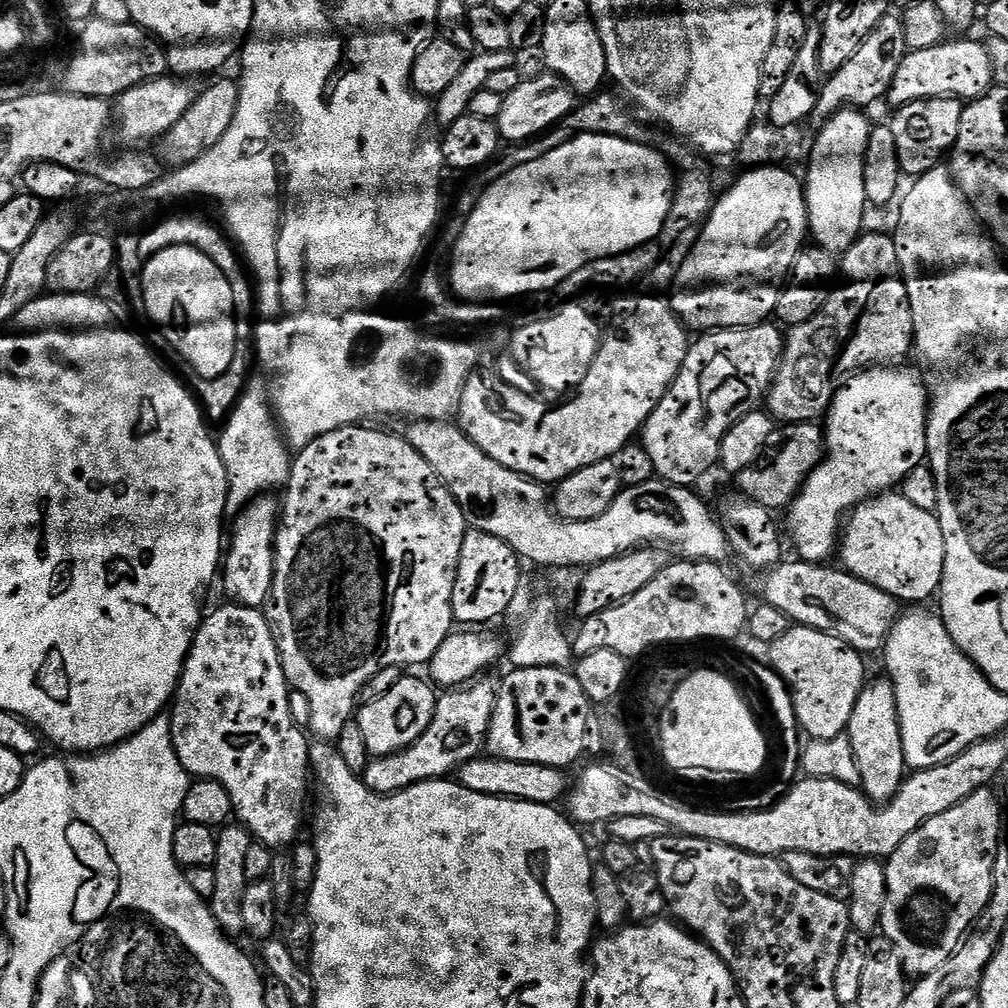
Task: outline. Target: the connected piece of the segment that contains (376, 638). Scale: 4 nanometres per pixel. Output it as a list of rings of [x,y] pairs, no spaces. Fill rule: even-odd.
[[[349,426],[330,430],[330,434],[322,434],[310,442],[310,446],[299,449],[292,461],[292,473],[287,487],[283,489],[282,511],[278,517],[276,529],[276,557],[274,558],[274,578],[272,594],[266,605],[268,625],[274,634],[274,642],[278,646],[278,654],[282,662],[284,677],[292,692],[302,694],[306,702],[310,702],[310,710],[306,714],[307,727],[312,727],[311,735],[324,742],[335,742],[338,734],[342,734],[342,726],[353,719],[358,708],[360,691],[382,670],[387,668],[407,669],[407,664],[427,665],[434,658],[438,646],[446,642],[454,628],[452,619],[452,595],[454,582],[458,574],[458,562],[462,554],[462,542],[466,525],[460,503],[450,494],[450,490],[442,482],[442,478],[414,450],[414,446],[403,435],[395,436],[392,432],[379,432],[376,426]]]

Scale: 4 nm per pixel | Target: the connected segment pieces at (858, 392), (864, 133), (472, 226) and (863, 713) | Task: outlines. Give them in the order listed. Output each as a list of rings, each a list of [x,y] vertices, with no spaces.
[[[873,366],[844,381],[836,391],[826,413],[826,455],[801,486],[796,499],[788,505],[786,536],[796,543],[799,559],[824,564],[833,559],[842,536],[842,521],[857,504],[885,495],[903,484],[906,474],[925,463],[928,455],[928,413],[930,388],[908,366]]]
[[[844,108],[829,120],[823,121],[820,133],[812,144],[812,157],[808,160],[808,177],[803,177],[804,197],[808,211],[808,230],[819,247],[833,254],[843,254],[849,246],[862,234],[864,224],[864,208],[869,207],[864,185],[864,159],[866,158],[866,142],[870,131],[870,123],[863,111],[855,108]]]
[[[581,131],[573,135],[571,140],[565,140],[562,146],[542,154],[542,158],[534,158],[530,162],[518,165],[479,193],[475,208],[463,221],[464,229],[461,230],[460,237],[456,240],[456,249],[452,252],[451,291],[459,299],[469,302],[508,302],[511,296],[524,296],[527,292],[544,292],[547,288],[559,289],[564,281],[573,279],[576,273],[582,270],[582,266],[598,258],[621,256],[623,252],[629,252],[631,248],[640,248],[644,244],[653,243],[660,234],[667,215],[670,214],[673,189],[674,171],[662,153],[633,140],[620,140],[616,136]]]
[[[876,678],[865,683],[860,691],[854,714],[850,714],[846,733],[853,746],[857,762],[860,785],[865,796],[873,802],[887,802],[894,798],[906,775],[904,751],[902,750],[902,730],[898,718],[898,702],[892,681]]]

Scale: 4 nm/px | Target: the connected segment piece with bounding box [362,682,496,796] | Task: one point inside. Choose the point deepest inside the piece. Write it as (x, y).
(458, 732)

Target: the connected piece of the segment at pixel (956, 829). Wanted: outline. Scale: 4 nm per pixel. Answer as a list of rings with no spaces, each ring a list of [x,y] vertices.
[[[991,787],[978,790],[974,794],[970,794],[970,798],[966,798],[966,802],[958,802],[958,806],[946,810],[946,814],[938,814],[938,818],[930,818],[930,822],[926,822],[918,830],[914,830],[914,834],[910,834],[910,838],[906,838],[906,842],[902,842],[902,846],[898,846],[898,850],[894,850],[894,854],[887,857],[884,864],[886,870],[886,906],[882,910],[880,928],[882,935],[890,942],[894,942],[894,946],[904,963],[905,973],[909,977],[919,978],[938,970],[938,966],[942,966],[942,962],[946,962],[946,958],[950,958],[959,950],[960,943],[971,932],[972,925],[976,923],[976,920],[983,914],[990,902],[994,858],[1002,847],[1002,840],[1000,840],[1000,804],[996,801],[996,796],[992,791]]]

